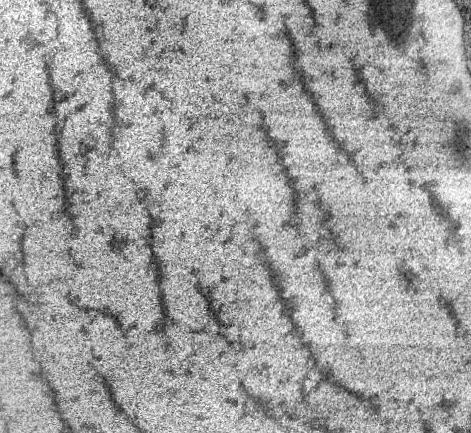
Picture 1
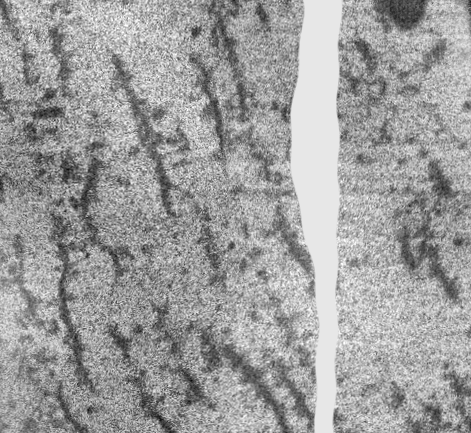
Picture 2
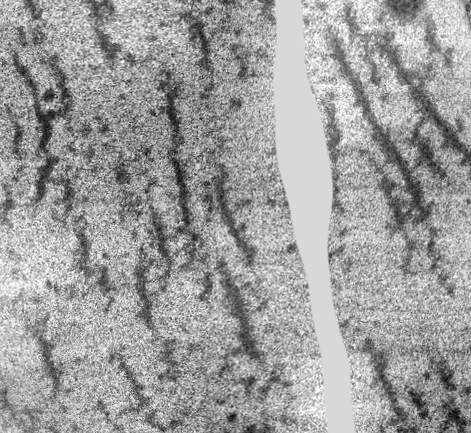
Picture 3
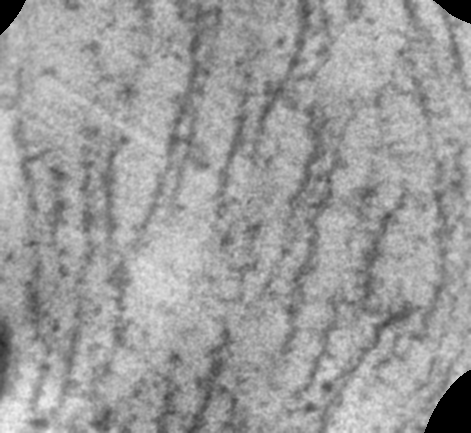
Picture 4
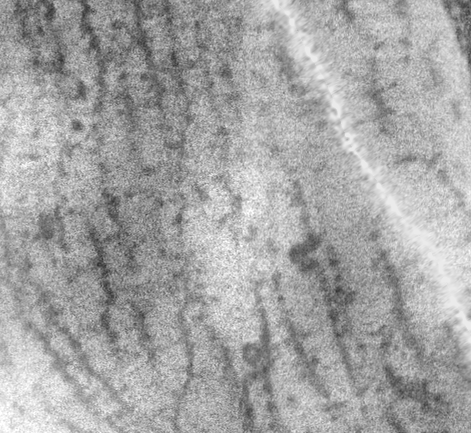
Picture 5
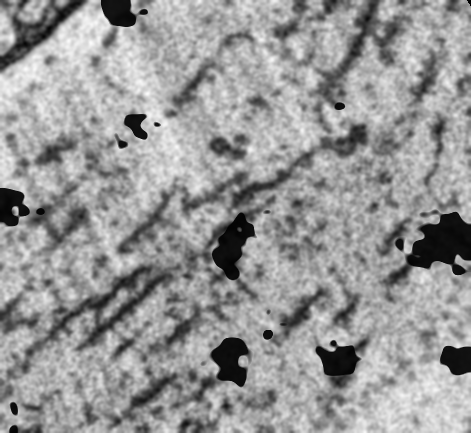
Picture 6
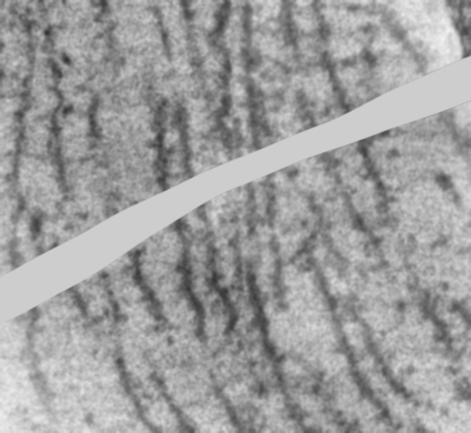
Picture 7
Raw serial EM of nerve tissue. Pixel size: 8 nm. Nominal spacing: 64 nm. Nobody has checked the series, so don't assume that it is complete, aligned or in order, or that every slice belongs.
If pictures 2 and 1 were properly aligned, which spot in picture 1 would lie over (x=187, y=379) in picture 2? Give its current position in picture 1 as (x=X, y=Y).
(x=211, y=377)

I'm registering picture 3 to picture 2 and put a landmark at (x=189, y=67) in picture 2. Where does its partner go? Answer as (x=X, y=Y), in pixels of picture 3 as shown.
(x=197, y=67)

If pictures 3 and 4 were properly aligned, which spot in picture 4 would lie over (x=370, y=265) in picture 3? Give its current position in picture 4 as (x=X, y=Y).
(x=154, y=112)

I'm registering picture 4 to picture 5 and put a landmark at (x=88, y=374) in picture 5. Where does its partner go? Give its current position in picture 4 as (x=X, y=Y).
(x=442, y=163)

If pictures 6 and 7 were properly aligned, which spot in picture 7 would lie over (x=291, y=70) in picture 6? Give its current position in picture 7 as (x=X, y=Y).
(x=347, y=351)

